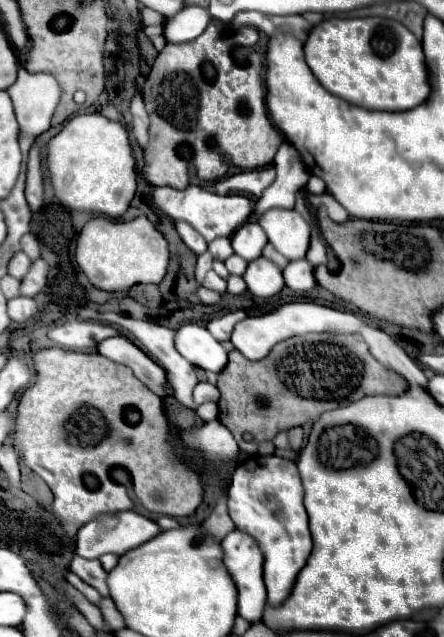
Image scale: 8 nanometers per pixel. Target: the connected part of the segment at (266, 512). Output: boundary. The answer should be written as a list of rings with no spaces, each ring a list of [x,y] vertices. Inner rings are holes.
[[[253,455],[237,465],[229,483],[229,515],[235,529],[251,535],[263,553],[263,579],[267,601],[279,605],[291,591],[297,573],[311,553],[311,533],[303,507],[303,485],[297,465],[289,459],[269,455]]]

